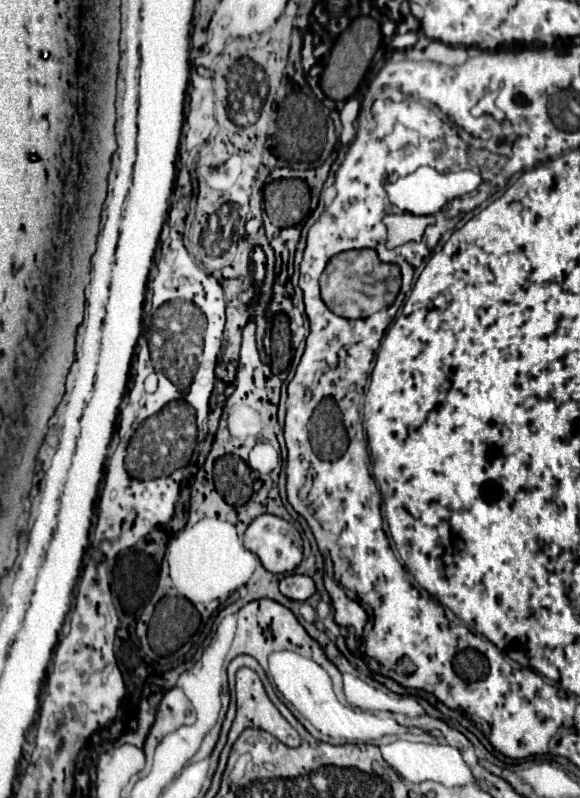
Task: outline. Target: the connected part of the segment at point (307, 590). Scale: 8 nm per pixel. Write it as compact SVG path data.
M289 574L281 580L281 594L291 600L305 602L309 596L313 596L313 592L315 592L315 584L309 576Z

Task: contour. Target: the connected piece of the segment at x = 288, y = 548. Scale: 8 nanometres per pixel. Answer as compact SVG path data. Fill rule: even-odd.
M261 514L251 522L245 532L245 548L257 554L273 574L293 572L303 558L303 542L295 526L273 514Z

